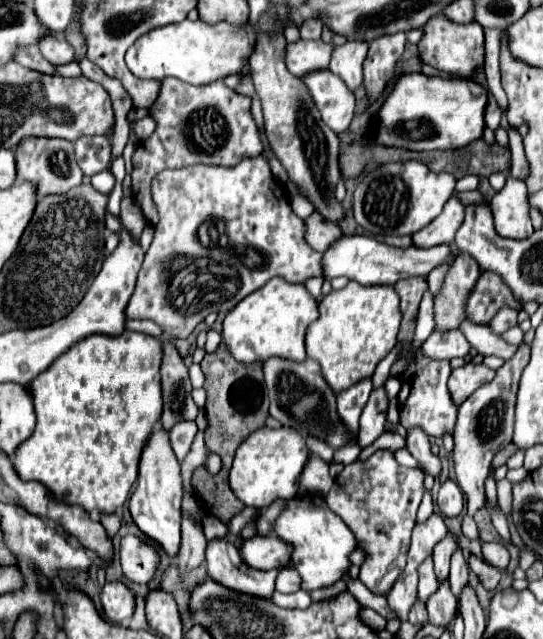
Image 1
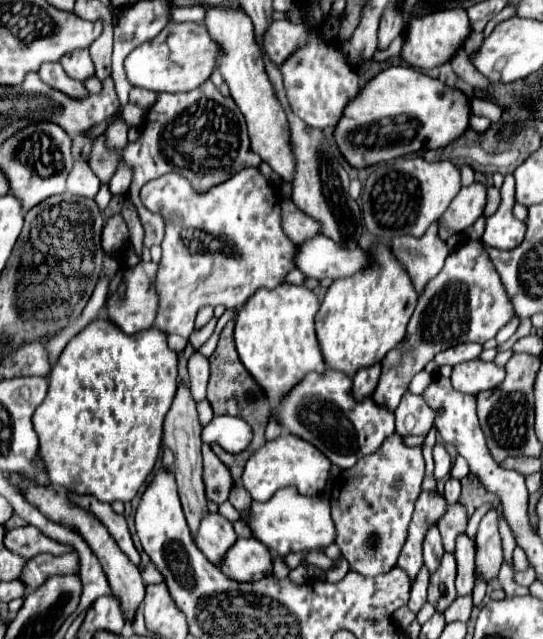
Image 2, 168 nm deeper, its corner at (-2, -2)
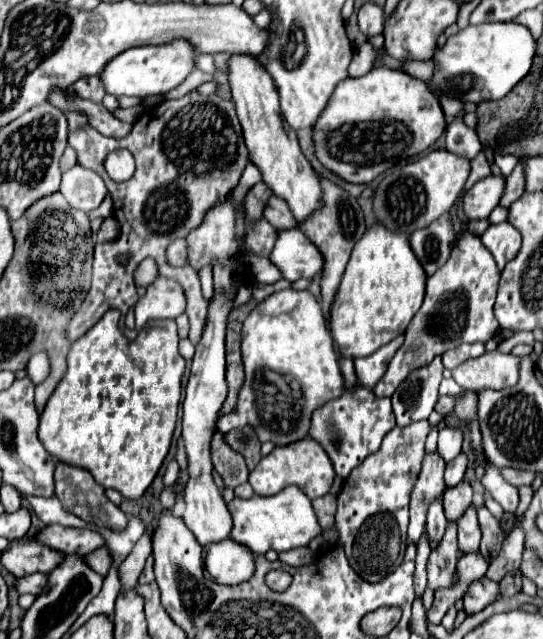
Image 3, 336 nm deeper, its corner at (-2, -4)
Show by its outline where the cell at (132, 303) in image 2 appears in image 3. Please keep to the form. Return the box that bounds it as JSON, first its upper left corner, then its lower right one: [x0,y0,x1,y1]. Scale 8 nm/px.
[133,276,185,330]

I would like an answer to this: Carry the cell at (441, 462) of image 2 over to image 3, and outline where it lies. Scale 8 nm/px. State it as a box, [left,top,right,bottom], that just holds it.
[439,428,463,462]

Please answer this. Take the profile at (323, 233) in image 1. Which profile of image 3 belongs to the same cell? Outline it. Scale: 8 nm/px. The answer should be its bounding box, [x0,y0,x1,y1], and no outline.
[263,196,297,230]

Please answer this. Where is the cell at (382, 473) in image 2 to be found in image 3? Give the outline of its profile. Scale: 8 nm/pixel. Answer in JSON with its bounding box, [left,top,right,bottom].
[335,420,429,582]

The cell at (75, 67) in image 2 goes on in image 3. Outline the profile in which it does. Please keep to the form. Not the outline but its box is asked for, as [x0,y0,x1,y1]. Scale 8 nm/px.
[75,76,105,102]

